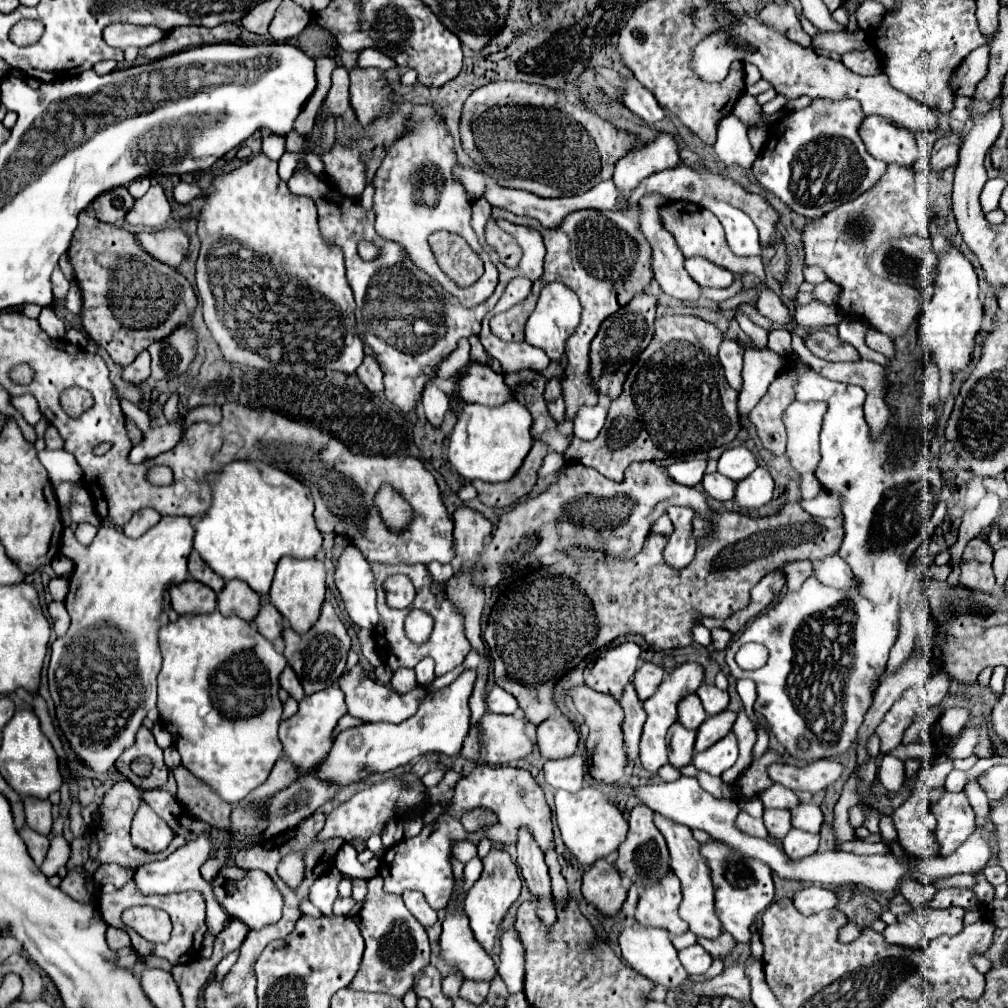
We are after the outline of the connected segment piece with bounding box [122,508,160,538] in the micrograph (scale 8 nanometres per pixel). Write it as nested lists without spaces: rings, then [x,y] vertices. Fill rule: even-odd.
[[[152,508],[140,510],[140,512],[136,512],[136,514],[130,518],[130,522],[126,522],[126,524],[122,526],[122,532],[124,532],[126,536],[130,536],[130,538],[138,538],[138,536],[142,536],[148,528],[152,528],[158,520],[160,520],[160,514],[158,514],[156,510],[152,510]]]

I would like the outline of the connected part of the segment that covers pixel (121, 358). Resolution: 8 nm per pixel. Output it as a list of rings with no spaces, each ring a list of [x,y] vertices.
[[[90,210],[80,212],[78,220],[68,254],[82,290],[82,326],[116,364],[130,366],[138,352],[190,318],[196,308],[194,290],[174,268],[152,260],[132,232],[96,220]]]

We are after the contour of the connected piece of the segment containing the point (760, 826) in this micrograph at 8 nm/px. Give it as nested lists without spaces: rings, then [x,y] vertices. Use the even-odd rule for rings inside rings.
[[[740,810],[738,818],[736,818],[736,824],[740,830],[744,830],[746,834],[752,834],[752,836],[758,836],[758,838],[768,838],[768,832],[766,832],[766,826],[760,818],[752,818],[748,816],[744,810]]]

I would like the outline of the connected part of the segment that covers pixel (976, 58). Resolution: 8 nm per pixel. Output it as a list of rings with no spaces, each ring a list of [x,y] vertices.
[[[988,44],[970,52],[970,56],[954,70],[954,92],[962,96],[972,96],[972,92],[976,92],[976,84],[984,78],[984,72],[988,72]]]

